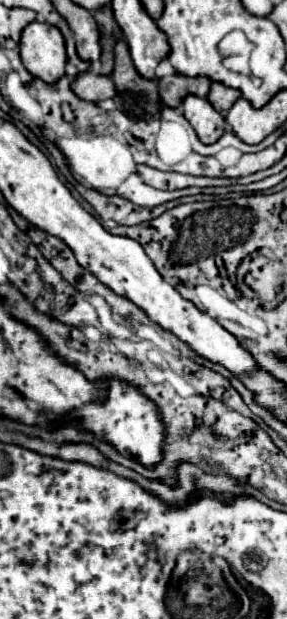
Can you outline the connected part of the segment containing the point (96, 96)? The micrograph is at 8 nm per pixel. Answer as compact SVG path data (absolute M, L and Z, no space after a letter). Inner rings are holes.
M89 71L79 73L71 83L71 89L77 97L91 103L99 103L103 99L115 97L115 83L111 81L111 77L89 73Z

